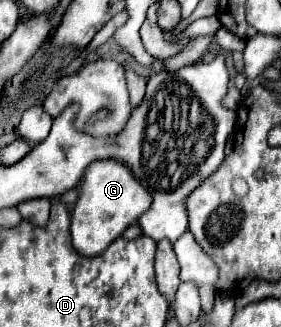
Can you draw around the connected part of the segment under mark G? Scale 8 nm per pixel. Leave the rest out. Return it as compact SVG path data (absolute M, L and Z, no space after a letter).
M95 160L83 174L79 184L79 198L71 212L71 240L79 254L101 254L109 242L119 238L127 226L135 224L139 216L151 206L151 196L141 188L133 172L119 160Z

